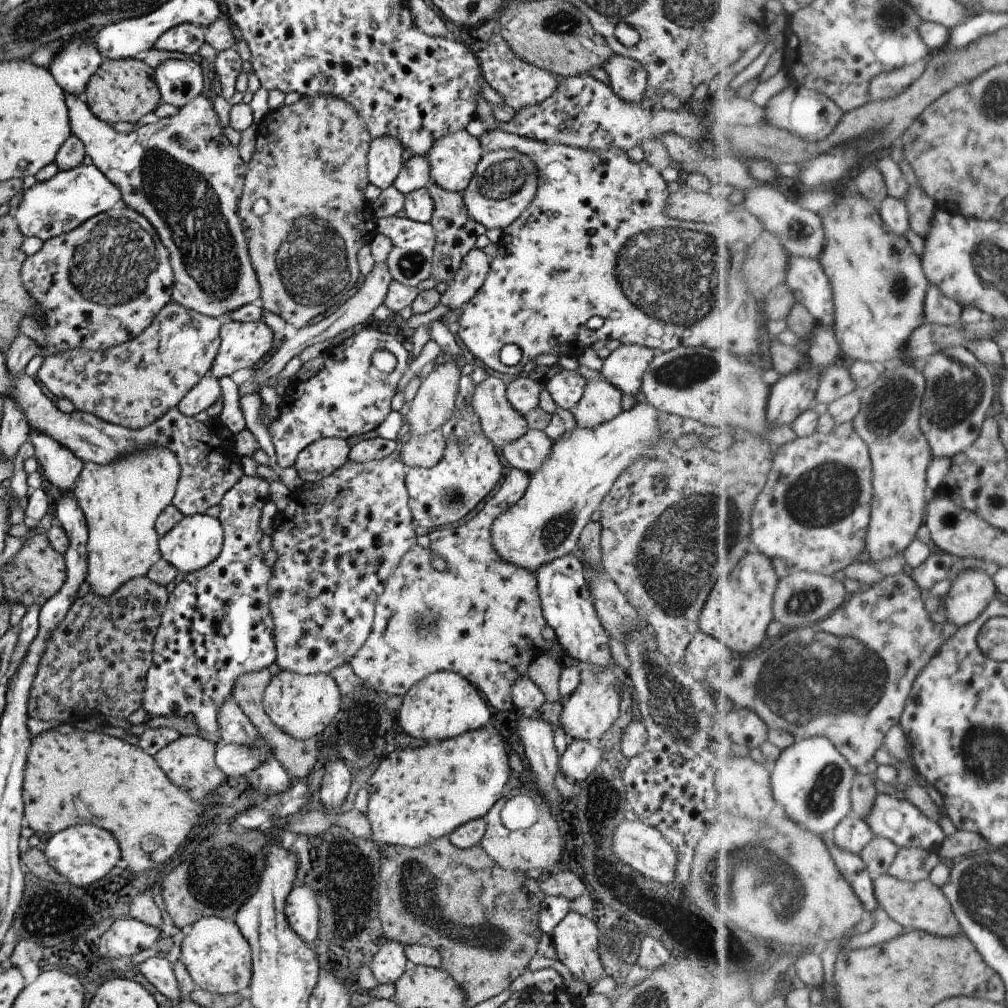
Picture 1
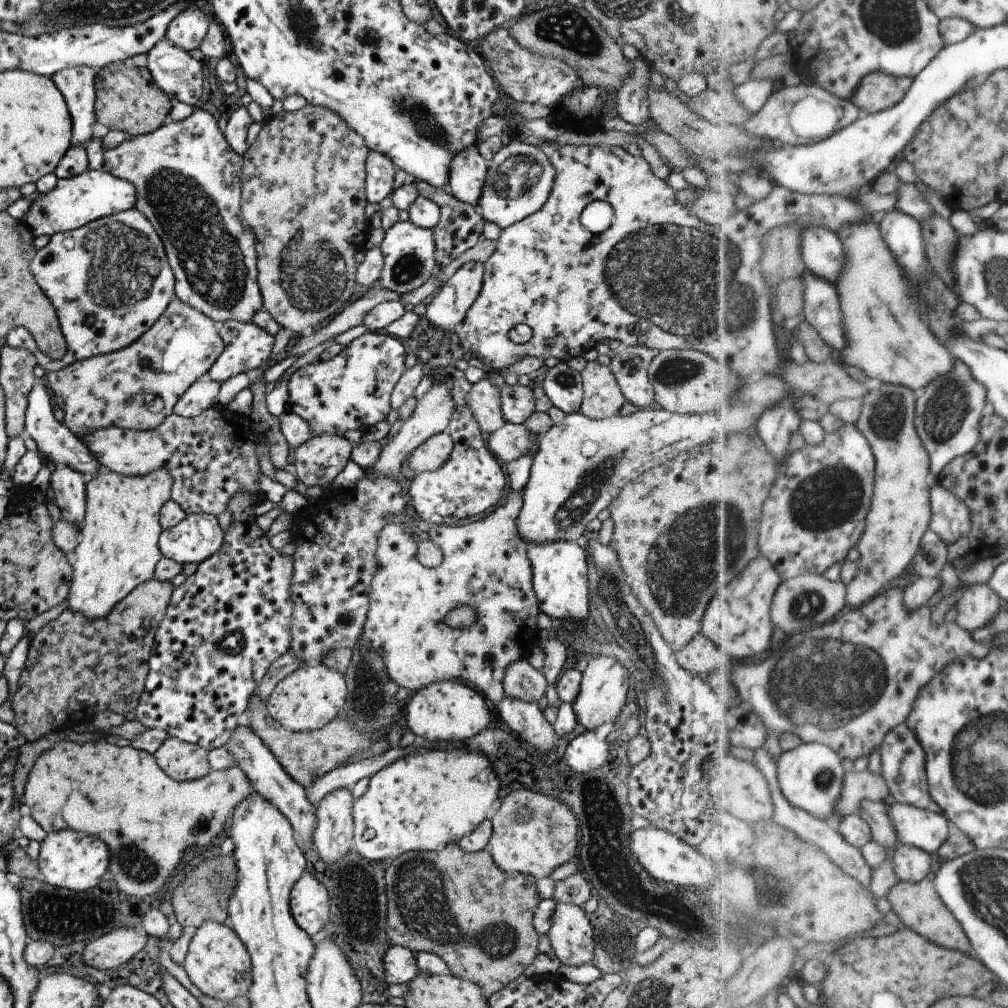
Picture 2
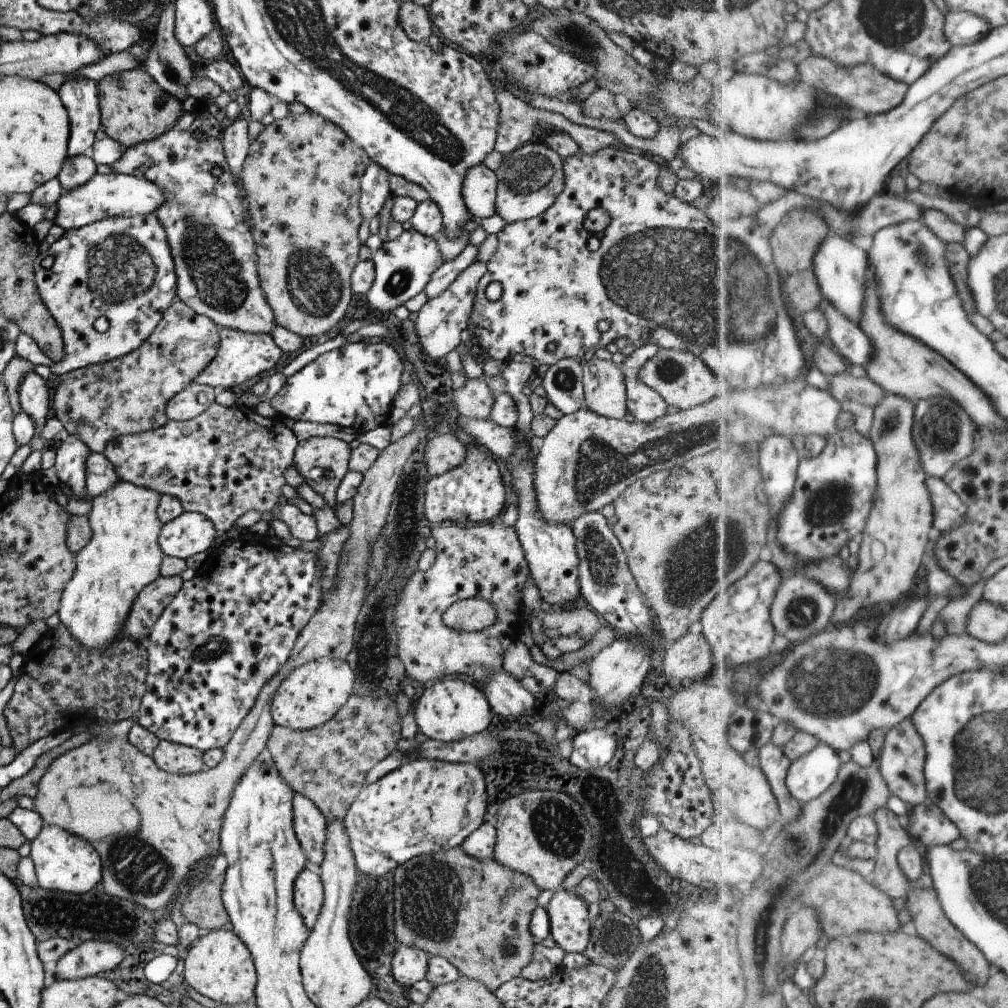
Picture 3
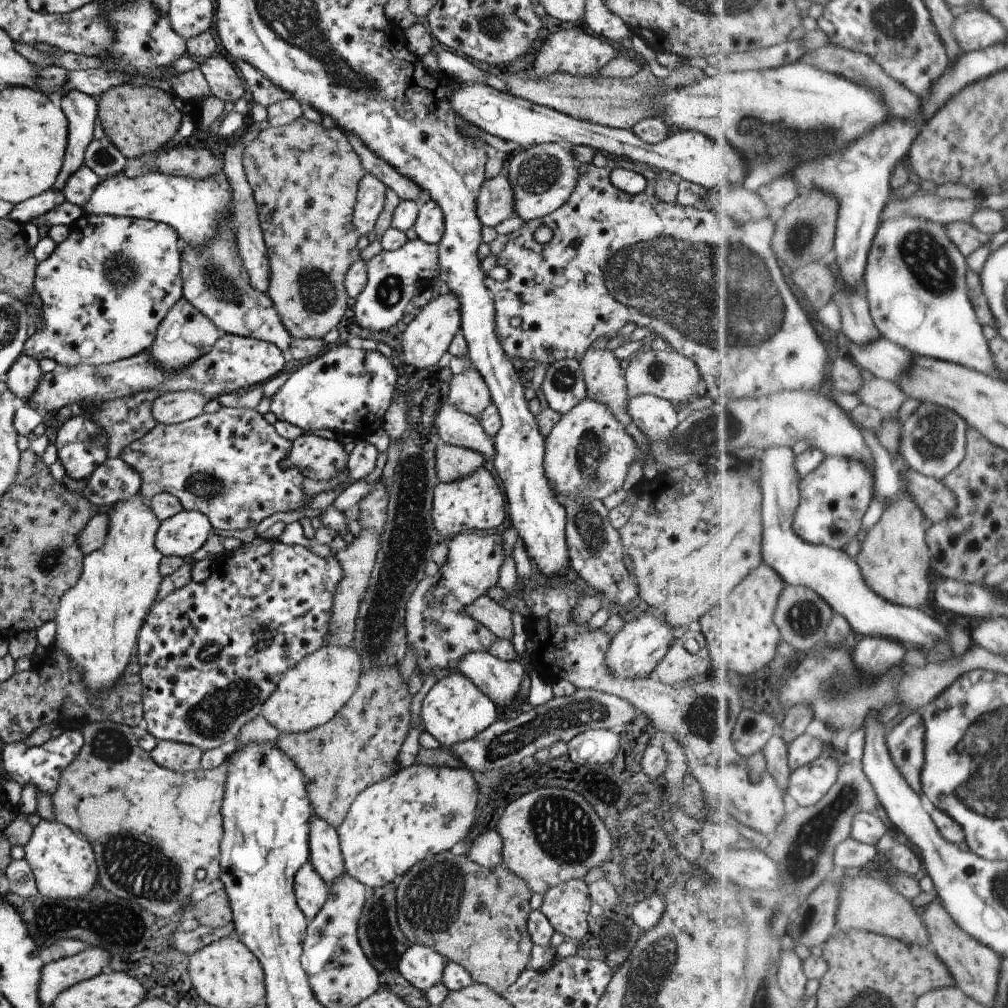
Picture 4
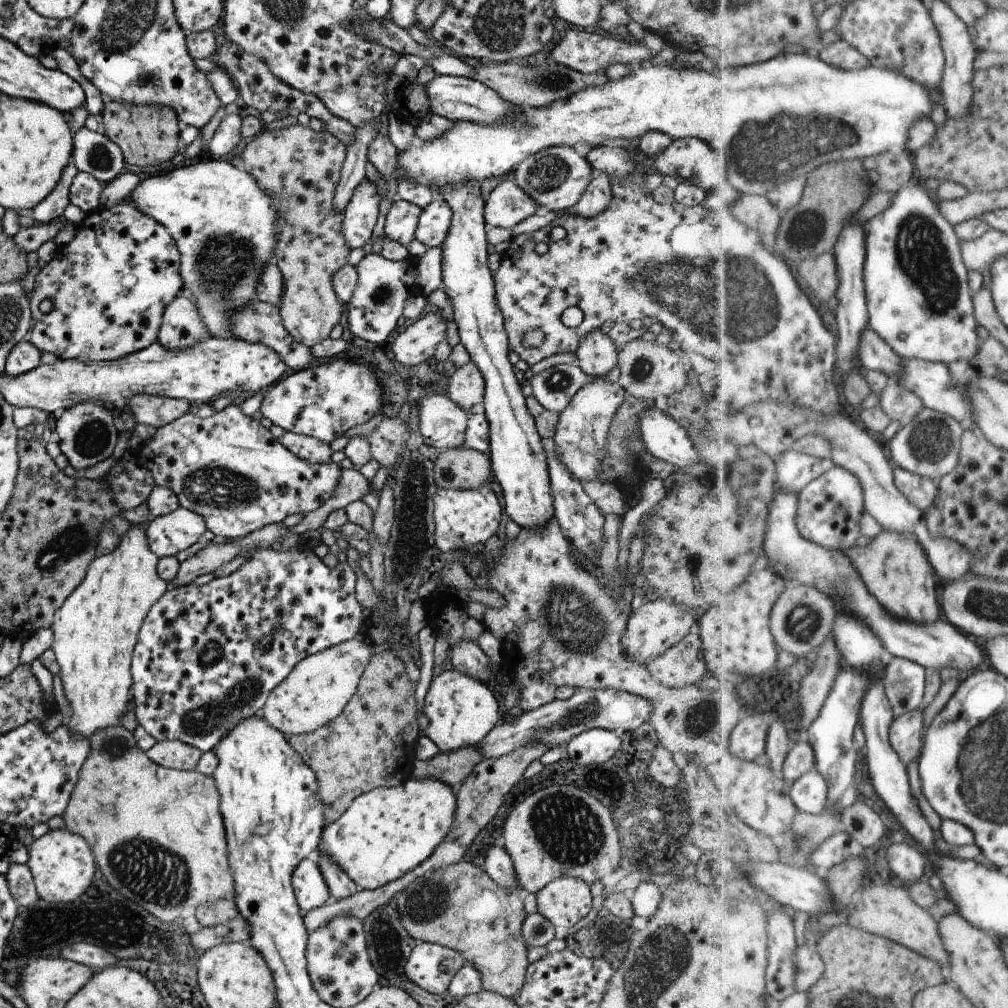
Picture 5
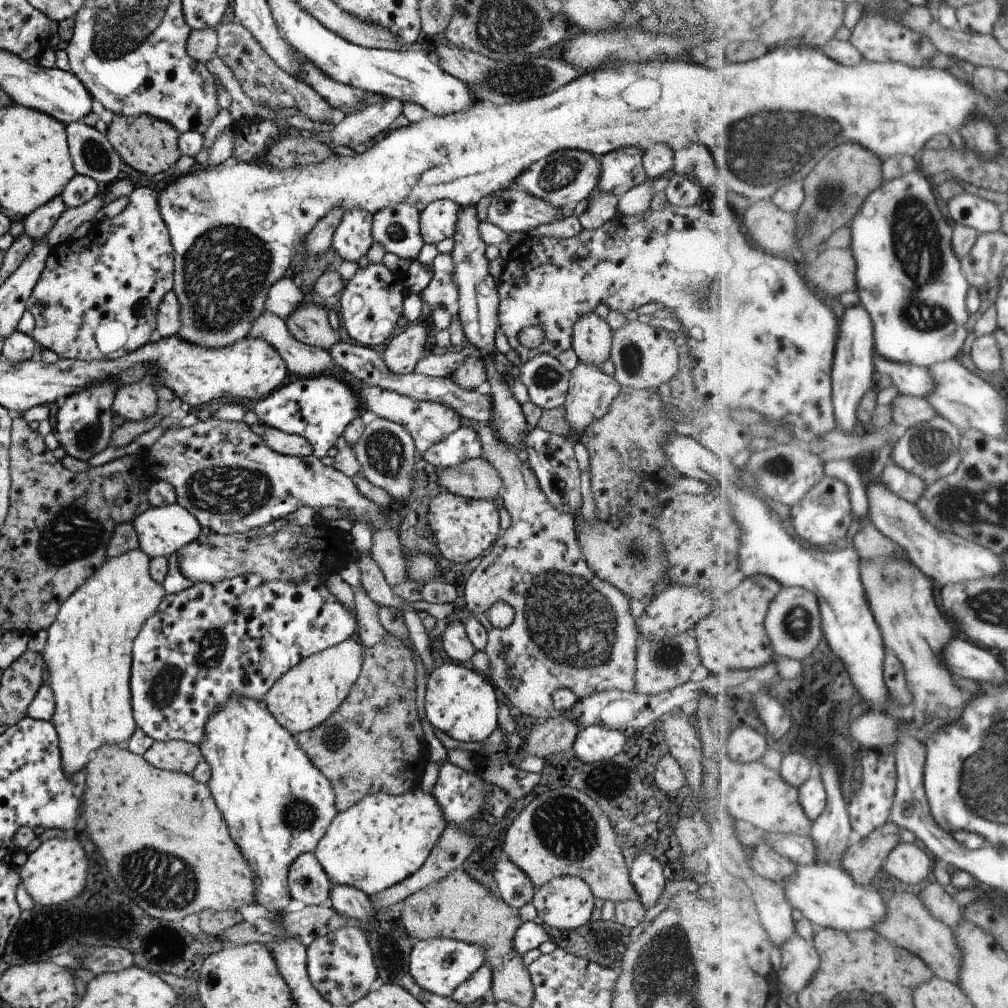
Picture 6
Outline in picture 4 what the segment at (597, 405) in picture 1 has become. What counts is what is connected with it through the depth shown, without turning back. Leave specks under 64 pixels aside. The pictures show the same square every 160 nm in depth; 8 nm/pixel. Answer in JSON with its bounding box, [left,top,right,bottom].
[578,347,632,427]

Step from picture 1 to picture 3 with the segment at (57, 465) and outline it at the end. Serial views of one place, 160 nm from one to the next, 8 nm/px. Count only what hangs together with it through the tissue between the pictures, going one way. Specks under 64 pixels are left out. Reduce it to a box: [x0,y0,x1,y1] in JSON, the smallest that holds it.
[18,370,119,500]

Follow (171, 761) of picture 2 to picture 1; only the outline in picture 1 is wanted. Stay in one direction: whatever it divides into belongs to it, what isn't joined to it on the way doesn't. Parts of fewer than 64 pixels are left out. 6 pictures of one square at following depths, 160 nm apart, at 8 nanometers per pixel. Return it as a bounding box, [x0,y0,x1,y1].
[153,735,227,790]

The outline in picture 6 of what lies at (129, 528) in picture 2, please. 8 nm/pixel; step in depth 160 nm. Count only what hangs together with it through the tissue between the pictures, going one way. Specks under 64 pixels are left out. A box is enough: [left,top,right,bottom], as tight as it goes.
[41,548,166,775]

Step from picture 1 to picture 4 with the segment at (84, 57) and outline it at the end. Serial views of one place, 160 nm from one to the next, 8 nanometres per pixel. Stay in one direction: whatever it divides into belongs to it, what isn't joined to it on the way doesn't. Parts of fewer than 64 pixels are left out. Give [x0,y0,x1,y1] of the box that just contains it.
[51,87,98,191]

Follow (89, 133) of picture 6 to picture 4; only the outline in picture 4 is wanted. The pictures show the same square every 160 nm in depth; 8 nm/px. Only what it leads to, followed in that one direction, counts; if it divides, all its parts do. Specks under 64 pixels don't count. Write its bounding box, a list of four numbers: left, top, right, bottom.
[82,137,126,180]

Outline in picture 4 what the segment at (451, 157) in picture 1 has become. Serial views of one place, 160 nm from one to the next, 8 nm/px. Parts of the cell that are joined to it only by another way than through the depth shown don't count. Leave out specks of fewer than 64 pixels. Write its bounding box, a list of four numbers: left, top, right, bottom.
[475,173,514,227]

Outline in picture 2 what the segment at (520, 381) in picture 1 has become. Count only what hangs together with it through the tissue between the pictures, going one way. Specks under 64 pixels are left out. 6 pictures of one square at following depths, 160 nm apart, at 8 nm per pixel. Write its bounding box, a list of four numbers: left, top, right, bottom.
[500,381,534,423]

